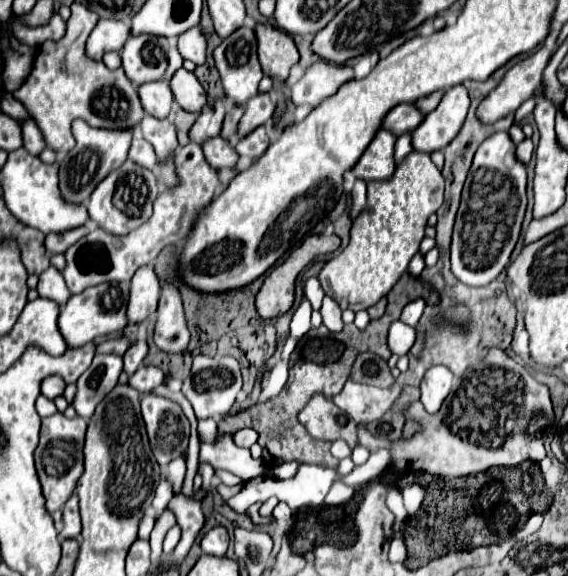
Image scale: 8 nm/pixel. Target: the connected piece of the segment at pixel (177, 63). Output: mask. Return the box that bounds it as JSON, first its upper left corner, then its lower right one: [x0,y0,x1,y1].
[166,44,182,76]

